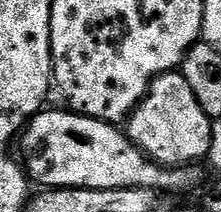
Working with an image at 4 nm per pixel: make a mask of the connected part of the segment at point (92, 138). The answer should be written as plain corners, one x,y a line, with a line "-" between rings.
46,108
36,114
20,135
20,146
25,173
41,188
151,188
165,196
202,189
200,165
160,166
129,139
124,129
68,108

